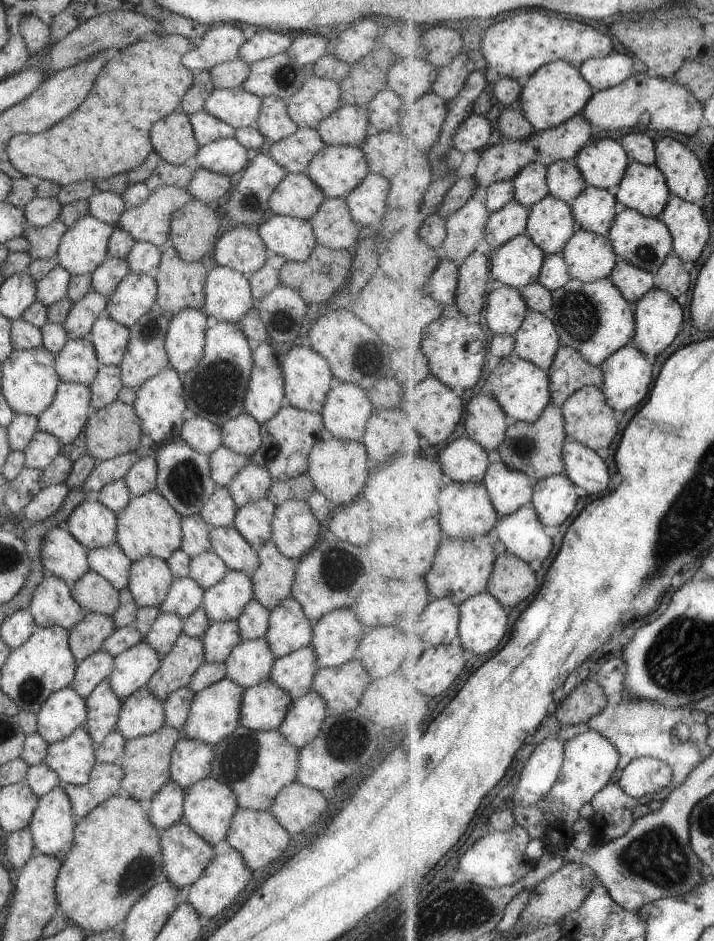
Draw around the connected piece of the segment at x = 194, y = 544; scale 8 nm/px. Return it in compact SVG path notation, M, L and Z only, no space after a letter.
M197 515L180 517L180 549L192 559L202 552L209 551L209 526Z

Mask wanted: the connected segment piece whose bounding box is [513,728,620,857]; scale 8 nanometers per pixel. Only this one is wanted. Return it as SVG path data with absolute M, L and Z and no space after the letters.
M591 728L579 733L566 742L566 759L549 796L543 802L528 807L515 806L513 812L516 821L527 829L532 839L540 840L549 854L565 856L565 852L571 848L571 842L575 838L573 824L581 818L579 815L581 808L587 802L591 803L593 797L611 782L619 761L618 747L604 734Z

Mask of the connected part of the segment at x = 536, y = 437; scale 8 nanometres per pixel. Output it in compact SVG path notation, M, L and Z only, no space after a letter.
M552 402L535 422L516 421L507 429L506 441L498 448L496 459L525 471L533 482L543 480L551 475L563 475L567 470L563 449L569 439L566 420L561 407Z

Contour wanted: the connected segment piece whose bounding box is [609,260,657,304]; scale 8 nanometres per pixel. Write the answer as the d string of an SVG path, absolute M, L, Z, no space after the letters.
M619 260L609 277L622 291L623 296L635 304L650 290L656 288L654 275L650 270L640 269L638 266Z

